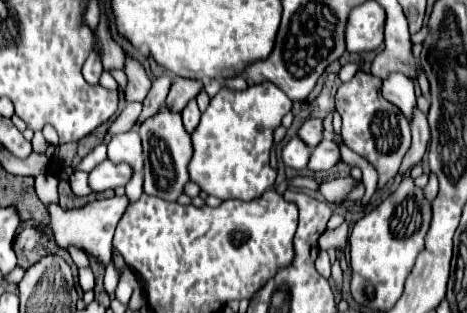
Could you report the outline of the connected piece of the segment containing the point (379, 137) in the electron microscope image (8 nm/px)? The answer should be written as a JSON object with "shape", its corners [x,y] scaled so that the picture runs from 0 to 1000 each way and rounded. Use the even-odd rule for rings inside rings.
{"shape":[[[764,227],[760,246],[734,265],[717,310],[717,355],[734,380],[734,450],[739,463],[786,508],[812,553],[807,604],[820,604],[854,546],[859,508],[880,463],[880,419],[872,374],[833,323],[824,323],[812,291],[816,252],[794,233]]]}

